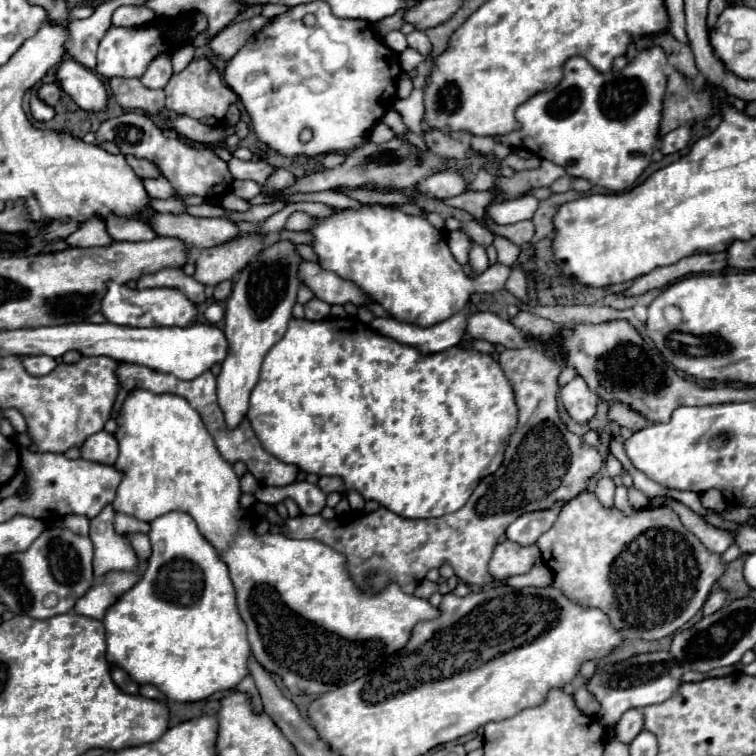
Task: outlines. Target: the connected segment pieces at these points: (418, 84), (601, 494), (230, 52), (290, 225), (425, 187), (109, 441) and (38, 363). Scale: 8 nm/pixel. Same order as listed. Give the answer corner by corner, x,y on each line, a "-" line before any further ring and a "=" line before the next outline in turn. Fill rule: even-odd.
414,74
412,76
412,84
414,90
408,98
396,98
396,102
392,104
392,110
398,112
404,120
404,124
418,136
422,136
422,116
424,116
424,86
426,86
426,74
=
600,478
598,480
598,486
594,490
596,498
604,504
604,506
612,506
614,504
614,490
616,490
616,484
610,480
610,478
=
254,16
250,20
242,20
242,22
232,22
230,26
226,26
212,42
210,48
212,52
222,58
222,60
230,60
240,46
244,46
244,42
248,42
248,38
254,38
268,22
272,22
274,18
266,18
266,16
=
292,212
284,228
294,230
294,232
304,232
308,226
312,226
312,222
316,222
314,216
310,216
306,212
=
440,172
440,174
434,174
426,180
422,180
420,184
416,184
414,192
424,194
428,198
436,198
436,200
446,200
446,198
462,194
466,190
466,186
468,186
468,182
462,174
458,174
458,172
=
96,432
80,448
80,458
90,460
90,462
100,462
100,464
114,464
118,458
118,442
112,434
108,432
=
24,356
22,364
32,376
46,376
56,368
56,360
48,356

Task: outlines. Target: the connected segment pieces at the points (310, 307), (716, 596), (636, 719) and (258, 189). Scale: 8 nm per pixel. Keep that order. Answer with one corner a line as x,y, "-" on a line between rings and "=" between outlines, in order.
312,298
310,302
304,304
304,312
306,312
308,320
326,320
330,316
330,304
326,304
318,298
=
716,590
716,592
712,592
712,594
710,594
710,598
706,600
704,608
702,608
704,616
714,614
716,610
720,610
720,608
722,608
722,604
724,604
724,600
726,600
726,592
724,592
724,590
=
628,710
616,724
614,738
624,744
630,744
636,738
636,734
642,732
642,728
644,728
644,716
640,714
640,710
=
235,180
231,191
240,198
250,200
262,192
262,187
252,180

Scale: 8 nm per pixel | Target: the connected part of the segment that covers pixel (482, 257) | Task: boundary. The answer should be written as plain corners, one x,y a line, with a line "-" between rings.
474,244
472,250
470,250
470,266
472,266
478,274
482,274
482,272
488,268
486,250
484,250
482,246
478,246
478,244

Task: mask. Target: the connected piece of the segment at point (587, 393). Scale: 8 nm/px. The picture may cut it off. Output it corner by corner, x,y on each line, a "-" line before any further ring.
576,376
572,382
568,382
560,390
560,398
564,408
576,422
590,422
594,418
598,406
598,394
590,390
584,378

